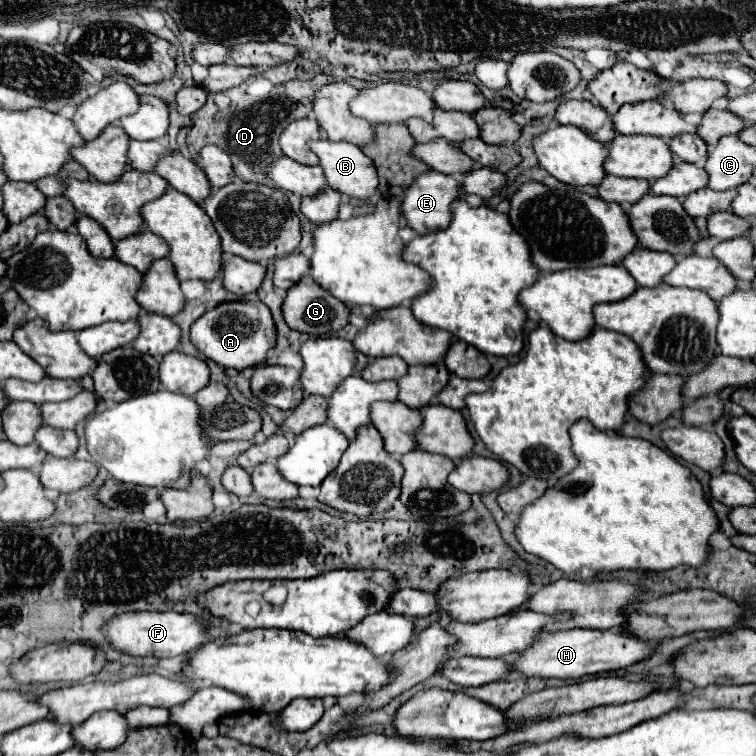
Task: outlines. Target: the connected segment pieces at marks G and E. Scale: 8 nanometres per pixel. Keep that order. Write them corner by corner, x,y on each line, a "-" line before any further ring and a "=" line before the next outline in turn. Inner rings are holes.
305,276
303,280
299,280
297,286
287,290
285,304
283,304
283,316
285,316
285,322
289,324
291,330
305,332
309,336
331,336
349,324
351,308
347,308
341,300
331,296
315,280
=
435,170
421,174
411,188
405,190
403,198
403,218
407,220
407,226
417,230
419,234
429,234
437,230
445,230
451,224
451,204
453,200
461,198
461,182
453,176
439,174

